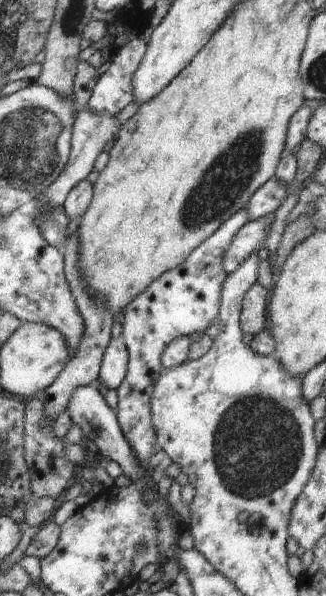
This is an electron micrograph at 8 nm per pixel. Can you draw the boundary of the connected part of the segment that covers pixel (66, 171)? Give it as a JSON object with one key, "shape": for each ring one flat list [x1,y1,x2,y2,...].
{"shape":[[88,106,78,107,72,127,69,159,64,169,60,172,59,178,49,185,44,194,41,194,41,201,44,206,47,205,48,208,62,208,72,188,82,180,86,180,88,175,94,171,94,163,96,163,98,155,104,151,109,142,112,142,117,137,121,127,117,115,97,114]]}

